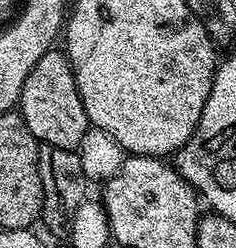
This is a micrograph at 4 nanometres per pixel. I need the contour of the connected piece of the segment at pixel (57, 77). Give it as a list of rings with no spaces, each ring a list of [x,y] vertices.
[[[61,50],[46,51],[44,57],[32,65],[28,77],[24,77],[16,107],[39,144],[56,146],[68,152],[73,152],[81,145],[81,138],[88,128],[86,110],[76,89],[76,77],[72,73],[70,60]]]

